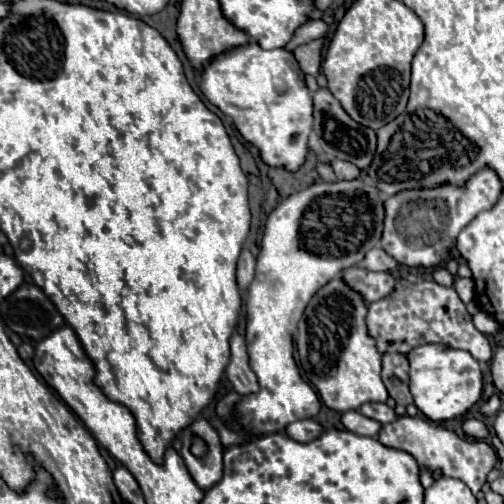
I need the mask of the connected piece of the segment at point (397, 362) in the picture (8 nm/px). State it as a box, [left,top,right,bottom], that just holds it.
[383,354,413,406]

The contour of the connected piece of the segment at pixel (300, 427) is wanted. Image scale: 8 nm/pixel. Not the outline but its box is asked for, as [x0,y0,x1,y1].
[287,418,323,444]

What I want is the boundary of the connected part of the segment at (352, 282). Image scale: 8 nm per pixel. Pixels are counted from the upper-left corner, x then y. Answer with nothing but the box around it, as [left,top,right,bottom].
[341,266,395,304]

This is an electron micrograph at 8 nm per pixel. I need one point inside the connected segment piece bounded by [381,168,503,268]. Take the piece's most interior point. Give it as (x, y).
(421, 226)

